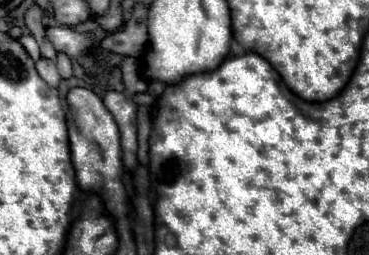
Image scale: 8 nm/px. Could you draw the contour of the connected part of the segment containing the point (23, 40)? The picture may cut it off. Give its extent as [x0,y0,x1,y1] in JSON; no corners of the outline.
[19,35,39,61]

